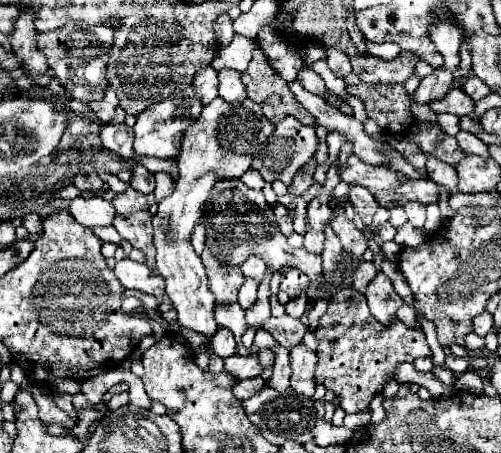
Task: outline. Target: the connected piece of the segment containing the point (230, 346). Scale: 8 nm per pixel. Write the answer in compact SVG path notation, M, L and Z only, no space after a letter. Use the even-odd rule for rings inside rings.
M218 328L216 336L212 338L210 342L210 348L216 352L216 356L220 358L228 358L228 356L234 356L236 354L236 340L234 340L234 334L226 328Z

